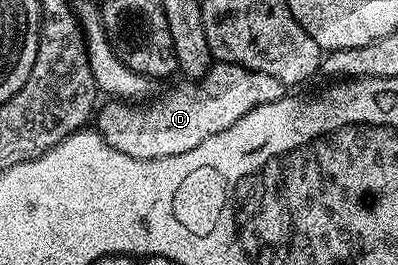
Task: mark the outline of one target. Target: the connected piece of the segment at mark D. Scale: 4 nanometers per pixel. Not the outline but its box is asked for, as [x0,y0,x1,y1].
[95,63,286,160]

